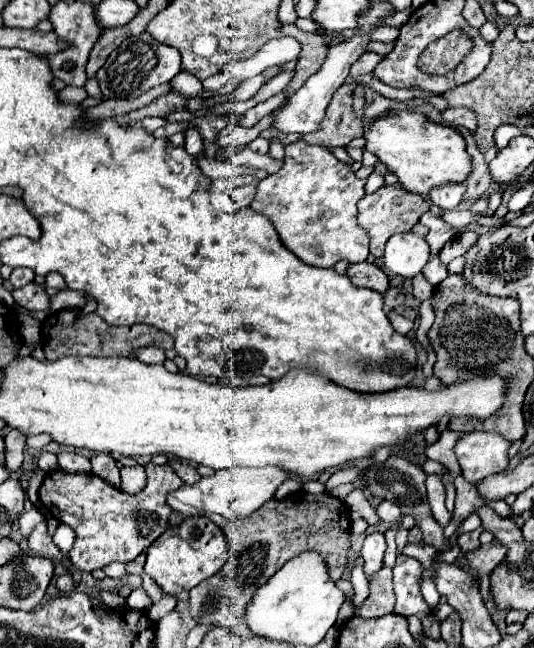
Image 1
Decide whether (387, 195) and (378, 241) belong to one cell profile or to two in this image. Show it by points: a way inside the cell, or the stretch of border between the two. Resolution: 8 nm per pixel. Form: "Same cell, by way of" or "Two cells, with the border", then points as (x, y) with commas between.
Same cell, by way of (382, 228)

